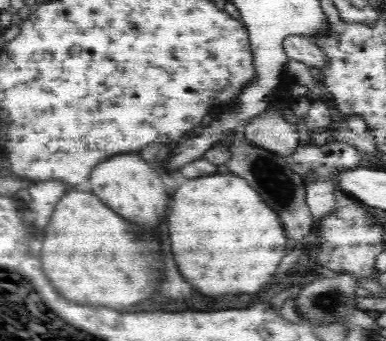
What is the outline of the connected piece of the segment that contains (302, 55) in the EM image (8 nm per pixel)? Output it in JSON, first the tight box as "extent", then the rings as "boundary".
{"extent":[283,35,329,70],"boundary":[[[288,35],[283,42],[284,52],[290,60],[296,60],[306,64],[308,68],[316,67],[324,70],[329,66],[328,55],[323,53],[323,49],[315,45],[312,38],[305,35]]]}

